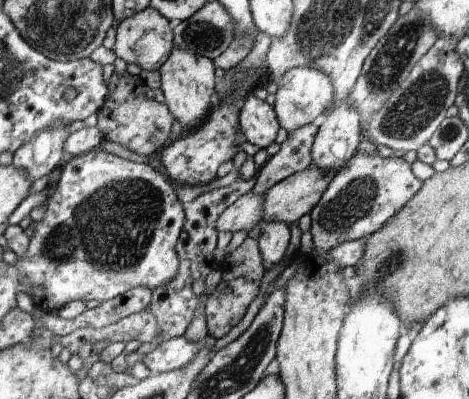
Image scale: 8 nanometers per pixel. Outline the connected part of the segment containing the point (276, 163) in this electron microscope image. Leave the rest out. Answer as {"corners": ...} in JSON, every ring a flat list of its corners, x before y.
{"corners":[[308,123,288,131,288,138,281,144,279,152,258,168,254,188,248,193,264,195,281,180,312,165,311,148,318,129,318,123]]}

